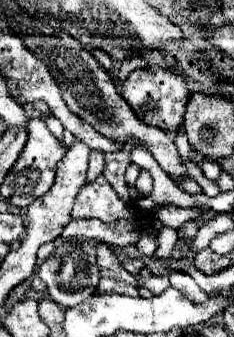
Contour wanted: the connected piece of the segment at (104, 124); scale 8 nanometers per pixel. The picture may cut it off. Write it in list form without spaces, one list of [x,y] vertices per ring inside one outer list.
[[[60,33],[60,35],[20,35],[20,39],[28,45],[32,55],[36,55],[38,59],[42,59],[46,63],[46,67],[52,71],[52,77],[56,79],[58,87],[62,89],[62,97],[68,103],[68,109],[72,113],[76,113],[84,123],[90,123],[92,127],[96,127],[96,131],[100,131],[100,133],[104,133],[108,137],[120,139],[122,143],[126,143],[126,139],[130,135],[136,137],[136,139],[146,141],[146,145],[152,151],[154,159],[158,161],[158,165],[172,179],[186,177],[186,169],[180,163],[174,139],[168,137],[168,133],[160,131],[158,127],[148,125],[146,121],[142,121],[132,111],[132,107],[126,103],[126,99],[116,89],[114,79],[90,55],[90,51],[86,51],[74,37],[70,37],[66,33]]]

